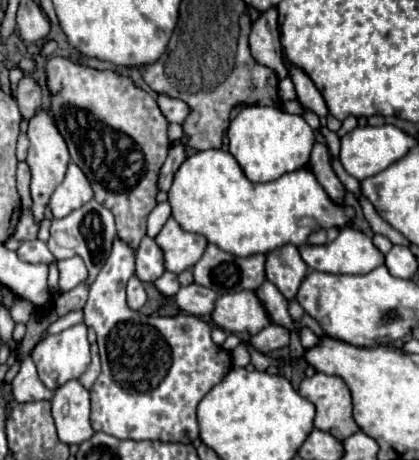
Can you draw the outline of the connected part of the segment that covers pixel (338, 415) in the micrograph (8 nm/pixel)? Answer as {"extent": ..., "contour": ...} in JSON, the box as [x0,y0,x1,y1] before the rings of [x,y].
{"extent":[298,373,358,441],"contour":[[[314,373],[312,377],[300,383],[298,393],[310,403],[314,403],[316,407],[314,427],[316,429],[334,435],[338,441],[358,431],[352,419],[350,391],[340,377]]]}

